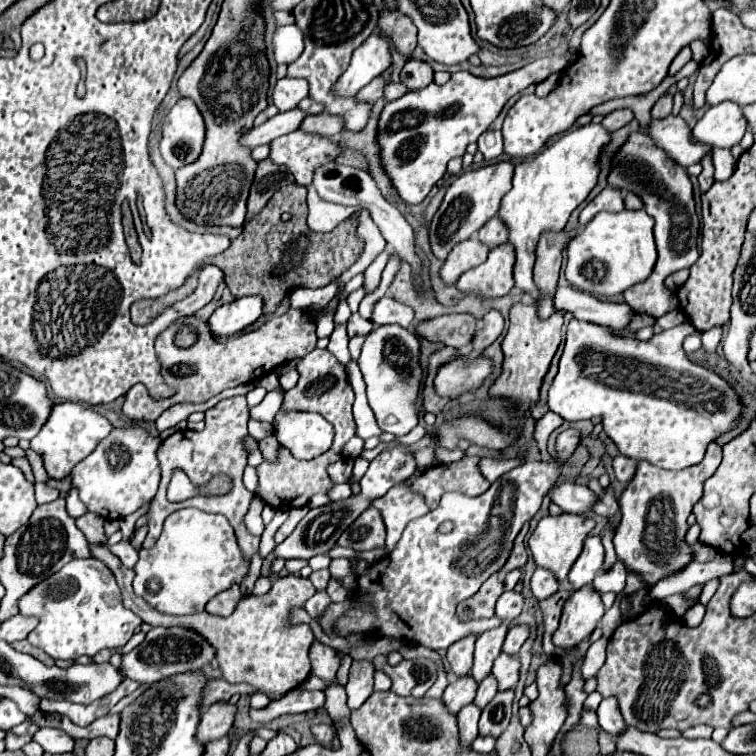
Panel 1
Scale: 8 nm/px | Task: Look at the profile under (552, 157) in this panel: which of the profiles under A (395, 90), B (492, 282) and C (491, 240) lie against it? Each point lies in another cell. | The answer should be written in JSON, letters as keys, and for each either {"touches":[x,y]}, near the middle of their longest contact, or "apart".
{"A":"apart","B":{"touches":[514,262]},"C":{"touches":[505,224]}}

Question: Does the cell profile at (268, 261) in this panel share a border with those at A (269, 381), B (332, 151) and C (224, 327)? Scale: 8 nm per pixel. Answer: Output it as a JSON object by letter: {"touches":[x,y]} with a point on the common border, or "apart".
{"A":"apart","B":{"touches":[300,184]},"C":{"touches":[255,294]}}

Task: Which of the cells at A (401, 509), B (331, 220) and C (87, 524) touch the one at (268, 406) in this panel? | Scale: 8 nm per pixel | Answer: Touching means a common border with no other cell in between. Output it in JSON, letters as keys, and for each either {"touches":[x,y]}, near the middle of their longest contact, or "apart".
{"A":"apart","B":"apart","C":"apart"}

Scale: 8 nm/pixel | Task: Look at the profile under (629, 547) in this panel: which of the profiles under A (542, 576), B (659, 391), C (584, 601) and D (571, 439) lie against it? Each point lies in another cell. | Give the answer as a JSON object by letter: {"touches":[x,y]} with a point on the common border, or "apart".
{"A":"apart","B":{"touches":[677,469]},"C":"apart","D":"apart"}

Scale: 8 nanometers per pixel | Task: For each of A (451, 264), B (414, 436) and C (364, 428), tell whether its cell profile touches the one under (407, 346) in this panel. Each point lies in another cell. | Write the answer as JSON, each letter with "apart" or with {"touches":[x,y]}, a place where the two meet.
{"A":"apart","B":{"touches":[415,426]},"C":{"touches":[366,399]}}

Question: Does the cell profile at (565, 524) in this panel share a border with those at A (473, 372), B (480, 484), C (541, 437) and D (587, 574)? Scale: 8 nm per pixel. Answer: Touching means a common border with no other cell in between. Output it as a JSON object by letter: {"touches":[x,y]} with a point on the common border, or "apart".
{"A":"apart","B":"apart","C":"apart","D":{"touches":[576,559]}}

